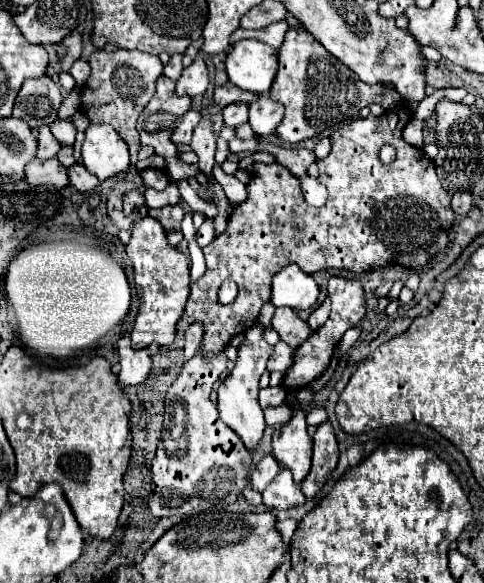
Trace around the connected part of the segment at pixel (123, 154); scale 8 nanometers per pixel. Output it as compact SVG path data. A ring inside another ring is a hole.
M91 123L85 135L87 137L83 141L83 151L81 151L83 165L93 175L97 175L99 181L129 171L131 165L129 147L111 125Z

